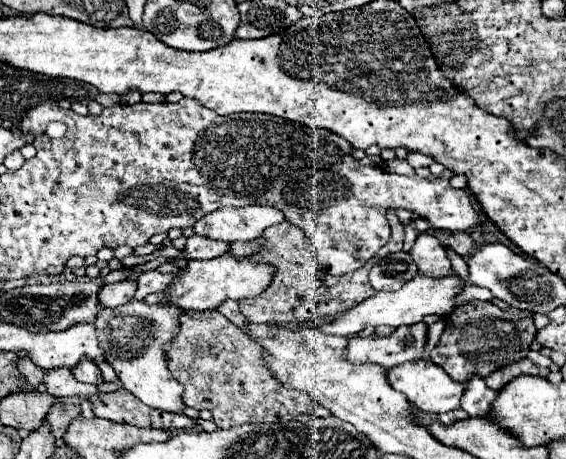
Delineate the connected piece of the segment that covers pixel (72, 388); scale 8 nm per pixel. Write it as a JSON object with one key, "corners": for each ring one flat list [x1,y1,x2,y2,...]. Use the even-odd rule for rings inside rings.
{"corners":[[56,368,50,370,44,378,46,390,52,396,82,396,82,398,94,398,100,396,100,390,90,384,78,382,68,368]]}

